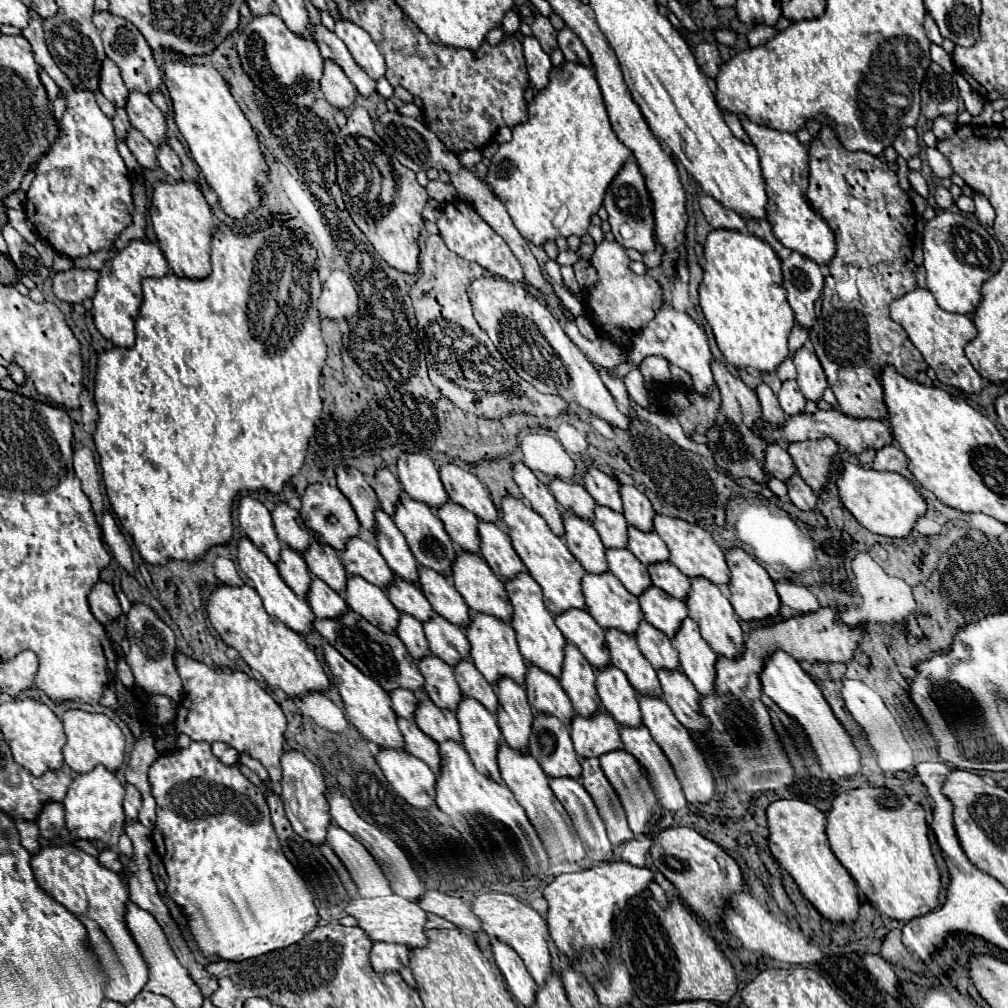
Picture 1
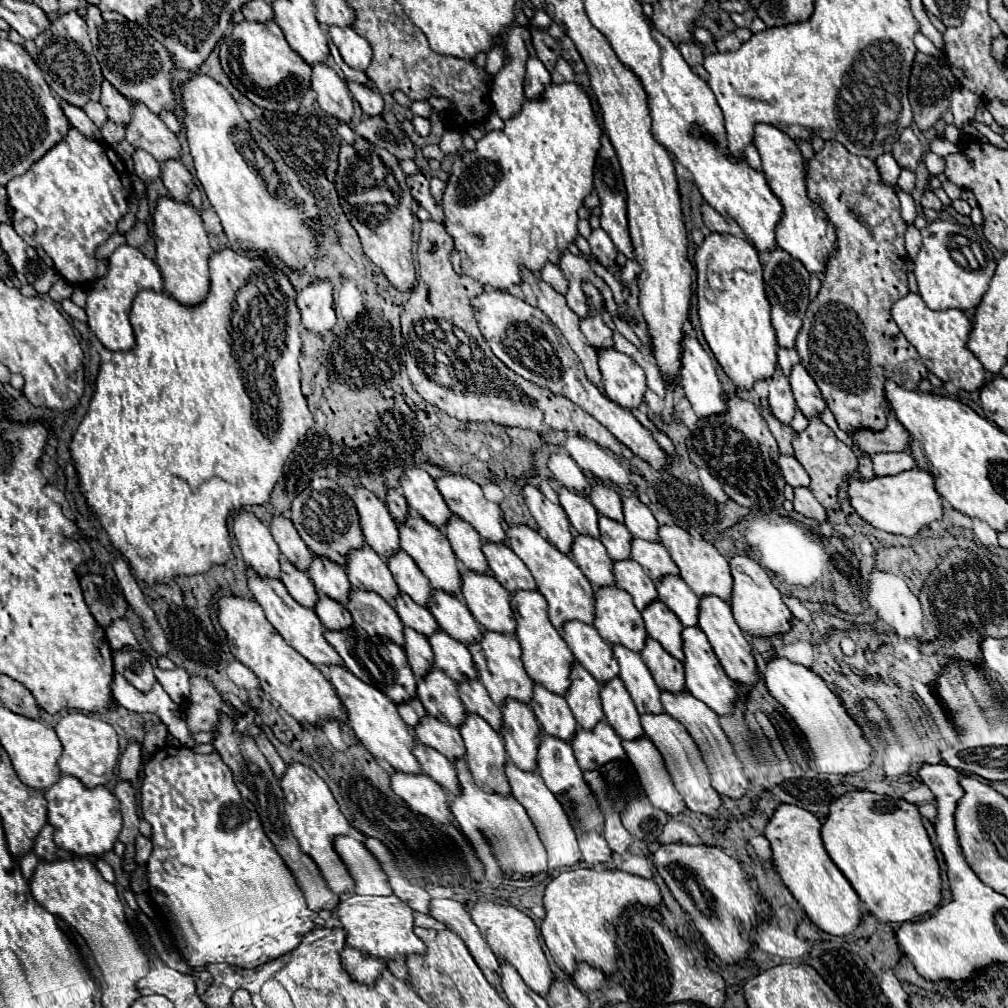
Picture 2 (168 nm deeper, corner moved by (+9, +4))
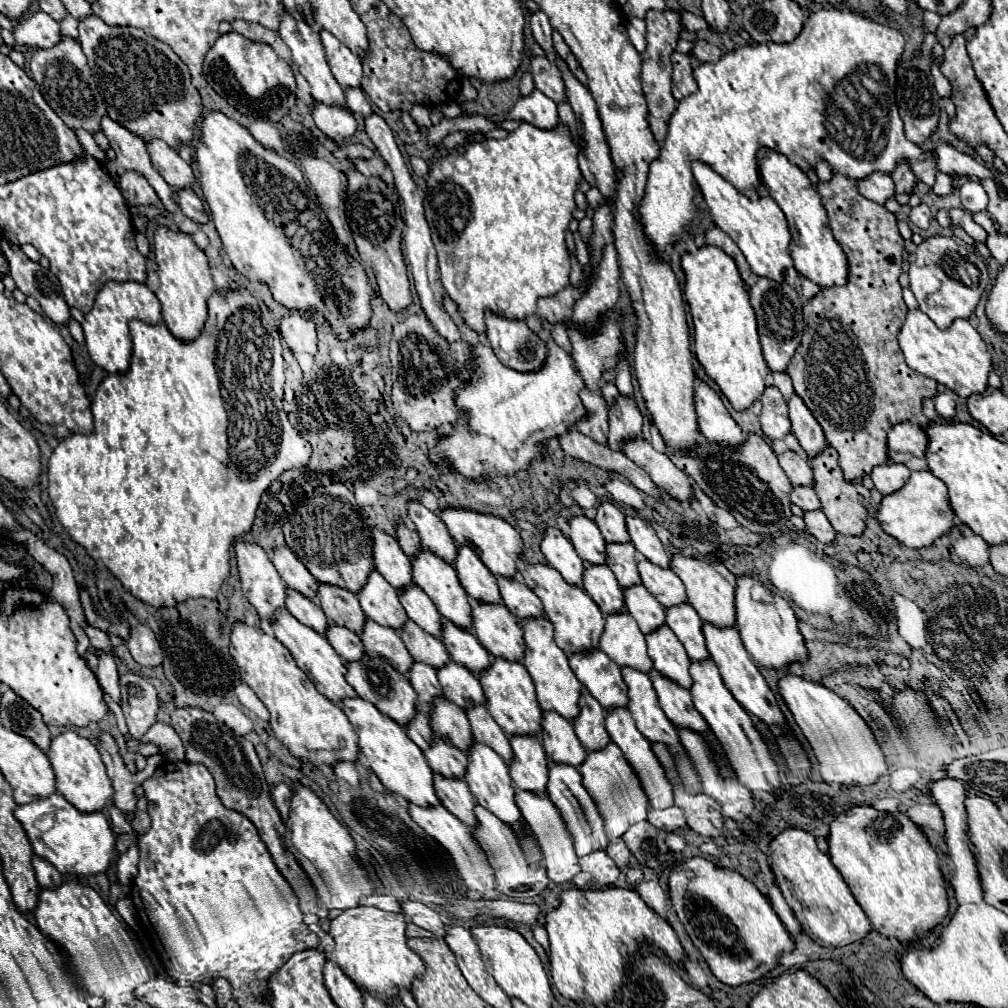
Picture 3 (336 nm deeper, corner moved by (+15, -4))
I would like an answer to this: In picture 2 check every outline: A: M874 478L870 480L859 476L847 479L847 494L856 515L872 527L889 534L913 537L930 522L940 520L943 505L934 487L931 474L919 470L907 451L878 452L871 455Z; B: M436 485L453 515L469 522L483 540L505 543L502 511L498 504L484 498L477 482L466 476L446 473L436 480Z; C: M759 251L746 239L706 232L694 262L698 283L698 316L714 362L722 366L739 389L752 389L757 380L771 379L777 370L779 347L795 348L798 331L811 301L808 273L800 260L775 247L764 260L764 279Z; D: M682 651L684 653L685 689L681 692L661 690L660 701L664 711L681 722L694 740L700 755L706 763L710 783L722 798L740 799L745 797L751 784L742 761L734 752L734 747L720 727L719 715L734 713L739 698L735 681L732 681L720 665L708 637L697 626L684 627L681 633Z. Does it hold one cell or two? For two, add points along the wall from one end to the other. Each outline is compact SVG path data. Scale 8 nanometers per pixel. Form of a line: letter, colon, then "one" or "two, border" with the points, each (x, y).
A: two, border (916, 467), (889, 475), (875, 475)
B: one
C: two, border (763, 279), (765, 296), (770, 305), (770, 324), (779, 346)
D: two, border (685, 688), (691, 695), (700, 699), (718, 715)

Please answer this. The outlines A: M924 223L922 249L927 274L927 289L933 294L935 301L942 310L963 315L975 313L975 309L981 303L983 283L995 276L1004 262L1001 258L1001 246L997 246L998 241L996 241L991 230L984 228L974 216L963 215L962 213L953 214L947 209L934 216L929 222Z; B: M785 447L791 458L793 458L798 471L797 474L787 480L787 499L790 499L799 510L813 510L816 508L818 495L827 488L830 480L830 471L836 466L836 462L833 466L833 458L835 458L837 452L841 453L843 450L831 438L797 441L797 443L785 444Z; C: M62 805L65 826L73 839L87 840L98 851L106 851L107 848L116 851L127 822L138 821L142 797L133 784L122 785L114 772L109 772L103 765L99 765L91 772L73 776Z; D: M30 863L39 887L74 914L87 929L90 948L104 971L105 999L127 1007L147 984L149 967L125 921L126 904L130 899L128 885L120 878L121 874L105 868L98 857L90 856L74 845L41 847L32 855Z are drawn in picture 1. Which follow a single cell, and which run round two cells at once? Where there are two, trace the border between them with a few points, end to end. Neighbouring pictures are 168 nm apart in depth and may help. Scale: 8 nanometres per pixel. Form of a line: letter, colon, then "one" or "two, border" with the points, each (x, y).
A: one
B: two, border (798, 472), (798, 475), (818, 494)
C: two, border (124, 785), (123, 811), (127, 821)
D: one

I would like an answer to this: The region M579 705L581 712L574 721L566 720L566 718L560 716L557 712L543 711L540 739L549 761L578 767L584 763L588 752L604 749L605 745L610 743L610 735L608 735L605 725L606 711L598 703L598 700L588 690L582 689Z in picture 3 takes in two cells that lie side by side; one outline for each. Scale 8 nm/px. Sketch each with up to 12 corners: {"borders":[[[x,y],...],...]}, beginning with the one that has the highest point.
{"borders":[[[582,689],[581,712],[572,725],[588,752],[611,741],[606,711]],[[543,711],[549,761],[578,767],[588,756],[572,721]]]}

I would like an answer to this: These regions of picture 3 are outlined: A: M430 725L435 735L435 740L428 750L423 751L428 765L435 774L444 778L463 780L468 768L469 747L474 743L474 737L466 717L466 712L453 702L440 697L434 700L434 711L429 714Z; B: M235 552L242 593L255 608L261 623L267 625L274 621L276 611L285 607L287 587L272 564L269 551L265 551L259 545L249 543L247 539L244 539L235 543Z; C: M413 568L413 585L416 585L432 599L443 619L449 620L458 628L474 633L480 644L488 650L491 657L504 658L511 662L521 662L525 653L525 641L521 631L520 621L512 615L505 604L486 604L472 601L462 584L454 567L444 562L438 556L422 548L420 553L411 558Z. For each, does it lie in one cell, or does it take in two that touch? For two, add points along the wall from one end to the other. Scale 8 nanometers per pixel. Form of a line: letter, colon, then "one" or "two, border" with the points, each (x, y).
A: two, border (435, 737), (441, 737), (467, 755)
B: one
C: two, border (472, 601), (471, 618), (473, 632)

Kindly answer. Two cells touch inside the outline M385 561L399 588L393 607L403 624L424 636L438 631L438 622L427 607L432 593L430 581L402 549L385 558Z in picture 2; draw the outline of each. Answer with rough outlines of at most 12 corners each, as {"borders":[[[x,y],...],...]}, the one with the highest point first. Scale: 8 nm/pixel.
{"borders":[[[407,552],[385,558],[398,585],[427,606],[432,585]],[[406,593],[393,607],[403,624],[430,636],[439,630],[428,607]]]}

